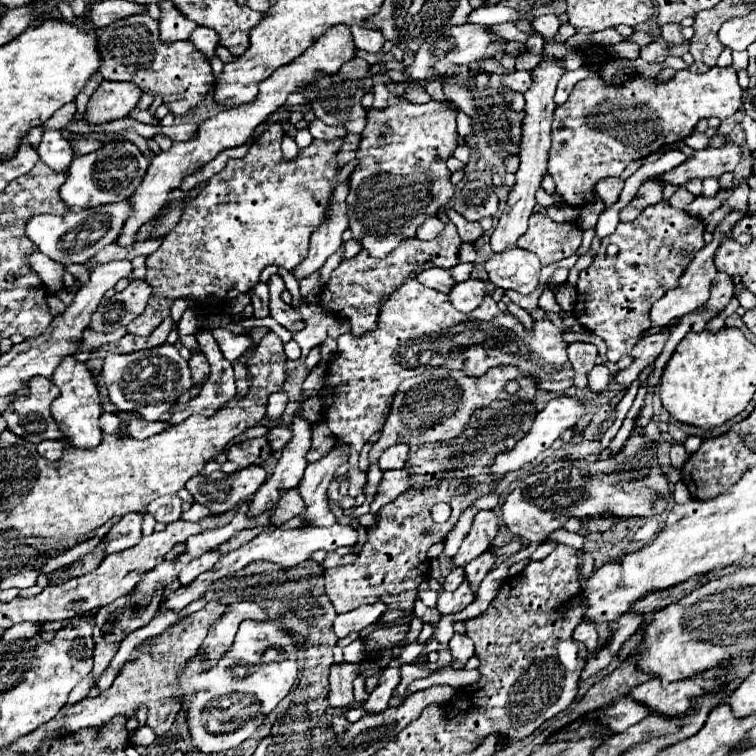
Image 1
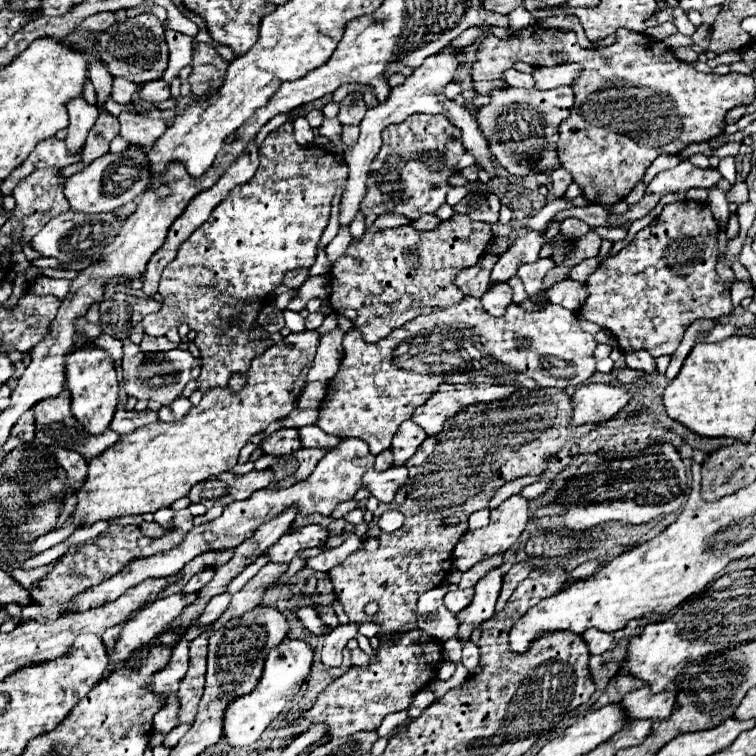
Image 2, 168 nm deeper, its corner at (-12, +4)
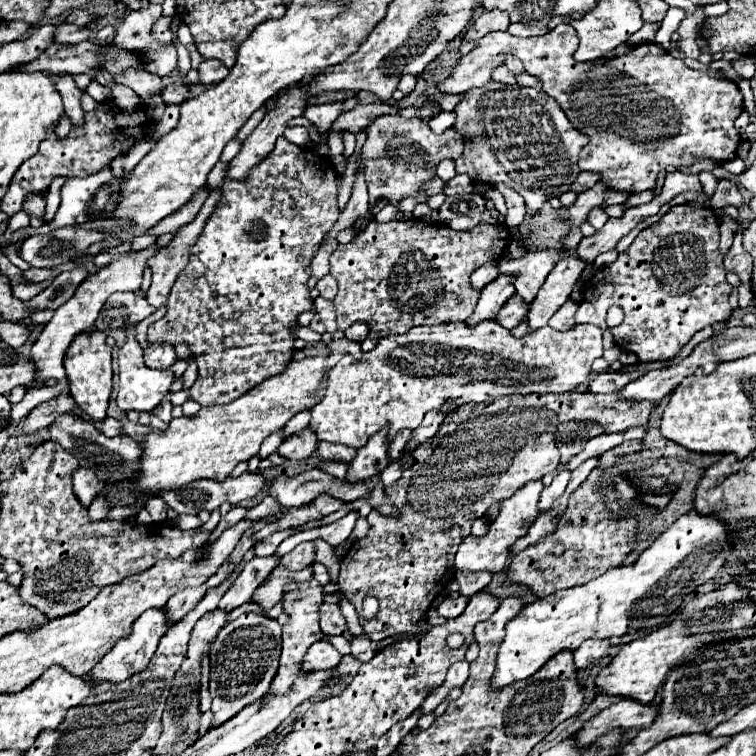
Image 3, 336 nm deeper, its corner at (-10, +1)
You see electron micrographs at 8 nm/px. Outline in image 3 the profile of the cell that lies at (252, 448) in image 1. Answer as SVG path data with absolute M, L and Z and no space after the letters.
M306 427L302 429L302 433L296 433L294 437L286 439L278 453L286 459L294 459L294 461L306 461L310 459L318 449L318 437L314 435L314 429Z

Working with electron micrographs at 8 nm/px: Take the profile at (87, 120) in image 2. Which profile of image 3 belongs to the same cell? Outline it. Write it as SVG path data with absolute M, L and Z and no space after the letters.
M60 73L58 75L58 81L56 81L56 91L62 95L64 111L72 119L72 125L74 127L82 127L82 123L84 123L84 119L82 119L84 117L84 111L80 107L82 91L76 87L74 77L72 75L66 75L66 73Z

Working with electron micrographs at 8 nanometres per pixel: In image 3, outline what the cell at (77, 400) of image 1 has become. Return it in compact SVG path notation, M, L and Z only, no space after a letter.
M94 329L94 331L82 331L80 335L76 335L66 351L64 369L66 369L70 393L78 403L78 407L92 421L102 421L106 417L108 399L112 391L112 365L110 365L110 347L106 343L106 333Z

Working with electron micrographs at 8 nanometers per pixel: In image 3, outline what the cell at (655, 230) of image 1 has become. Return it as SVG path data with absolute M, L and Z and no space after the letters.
M692 205L672 207L658 223L640 231L634 243L620 253L612 265L594 273L576 311L576 323L590 323L600 329L608 329L606 313L612 305L618 305L624 311L624 321L622 325L610 329L616 345L622 351L636 353L646 369L664 367L698 331L702 331L706 325L728 321L732 315L732 307L728 303L732 285L726 281L726 269L722 263L724 257L718 251L718 241L720 233L716 211L706 207L696 209Z

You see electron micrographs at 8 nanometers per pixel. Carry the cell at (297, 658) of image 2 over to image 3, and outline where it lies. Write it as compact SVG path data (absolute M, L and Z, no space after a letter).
M322 639L310 647L306 653L306 671L318 671L318 669L334 669L342 659L342 653L338 653L336 647L332 647L330 641Z

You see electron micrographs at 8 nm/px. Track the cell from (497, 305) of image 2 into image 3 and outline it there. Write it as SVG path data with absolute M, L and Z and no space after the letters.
M514 295L506 307L502 307L502 311L498 313L498 323L506 329L514 329L518 327L526 317L528 317L528 311L530 311L530 305L520 297L520 295Z

